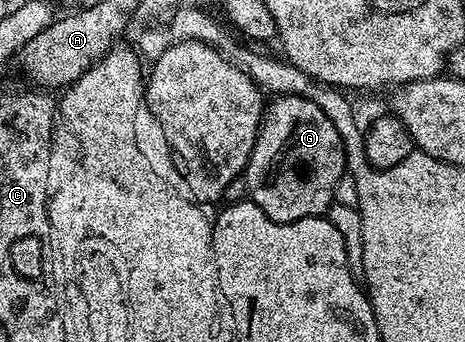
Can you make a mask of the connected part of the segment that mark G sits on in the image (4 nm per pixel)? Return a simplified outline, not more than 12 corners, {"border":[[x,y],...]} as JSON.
{"border":[[303,96],[266,105],[245,169],[278,224],[323,216],[347,172]]}

